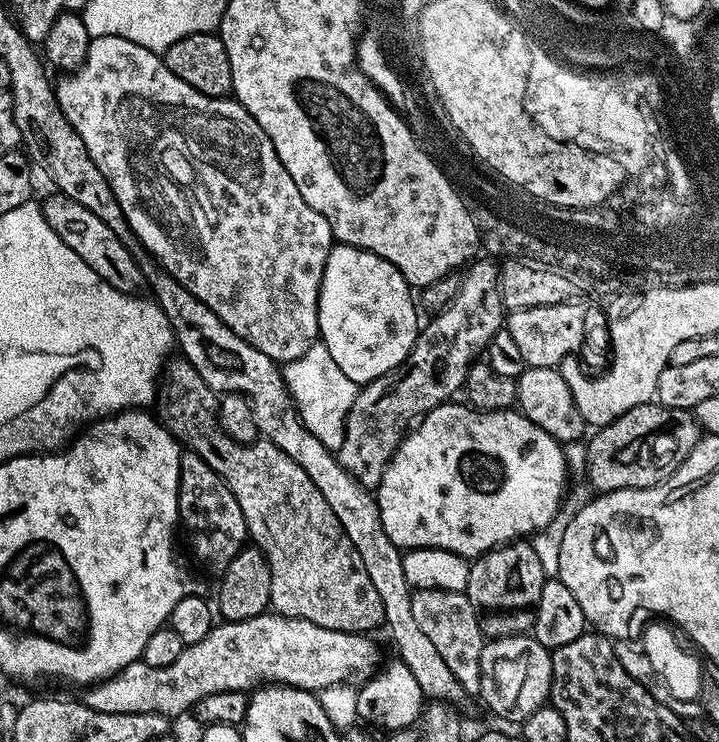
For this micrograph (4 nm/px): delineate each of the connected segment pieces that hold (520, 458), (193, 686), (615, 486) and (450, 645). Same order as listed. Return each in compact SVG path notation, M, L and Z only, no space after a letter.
M440 404L434 411L426 413L423 420L405 436L404 441L393 454L391 462L386 466L386 474L382 474L382 482L374 489L378 510L382 514L382 527L386 529L390 542L394 542L402 550L441 548L465 558L483 556L484 553L502 544L510 544L521 538L532 538L535 532L550 527L552 519L560 512L560 499L564 496L564 483L568 480L568 464L564 461L563 451L565 452L565 449L560 441L546 434L546 430L542 430L534 422L530 422L530 418L526 418L519 410L483 412L467 404Z
M265 614L255 616L254 618L246 618L245 620L229 620L227 622L217 623L211 630L210 634L206 634L206 638L202 638L202 642L197 644L189 644L182 650L182 654L178 654L175 662L170 662L170 666L159 668L158 666L146 666L143 662L137 662L126 666L121 672L115 672L108 680L102 680L98 684L85 687L83 689L82 702L90 710L98 710L102 714L130 714L131 712L141 712L142 714L162 714L169 718L175 718L187 713L194 706L194 702L198 702L198 698L206 698L206 694L219 694L221 690L238 690L239 692L248 692L255 690L261 685L270 684L288 684L291 688L301 688L307 692L319 694L323 688L329 688L335 684L350 684L353 686L361 686L367 683L369 679L380 671L382 667L382 659L380 660L380 648L372 641L373 637L368 634L359 632L343 632L342 630L326 630L322 626L314 626L314 622L306 622L298 618L290 618L289 616L281 616L279 614Z
M653 402L630 410L604 428L595 429L591 436L587 441L588 476L597 488L595 491L603 494L623 488L649 488L669 480L702 439L702 427L689 409L668 408Z
M415 589L412 593L414 622L430 638L430 643L442 654L442 662L450 666L450 674L462 686L466 694L476 694L480 690L480 659L486 643L481 617L467 595L450 590Z

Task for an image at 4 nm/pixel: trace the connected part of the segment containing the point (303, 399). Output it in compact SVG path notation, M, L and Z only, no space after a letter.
M317 342L302 354L302 358L289 360L283 365L284 385L288 388L288 395L300 411L300 417L304 419L304 425L312 431L314 438L322 442L322 446L338 450L344 441L344 428L348 425L350 414L358 386L342 374L342 370L326 350L323 342Z

